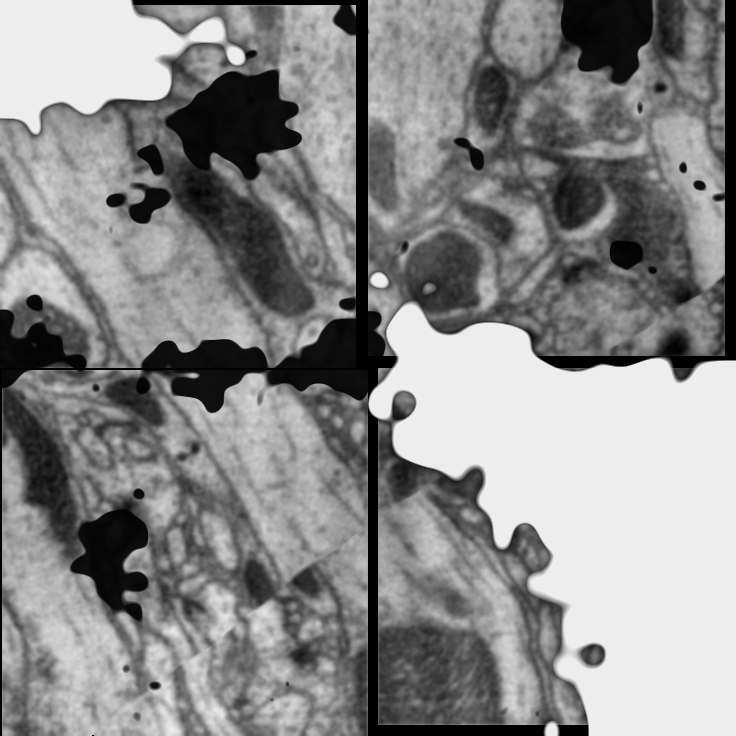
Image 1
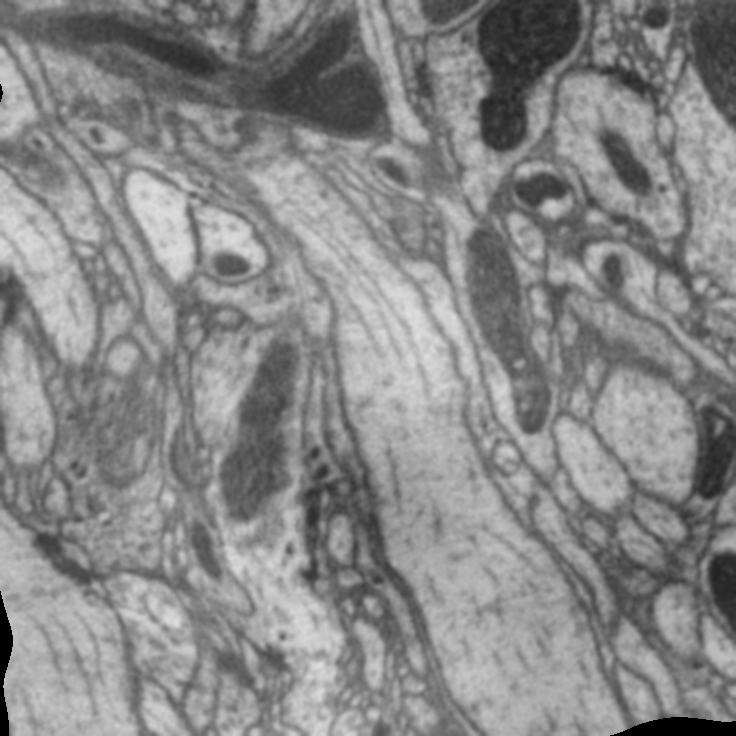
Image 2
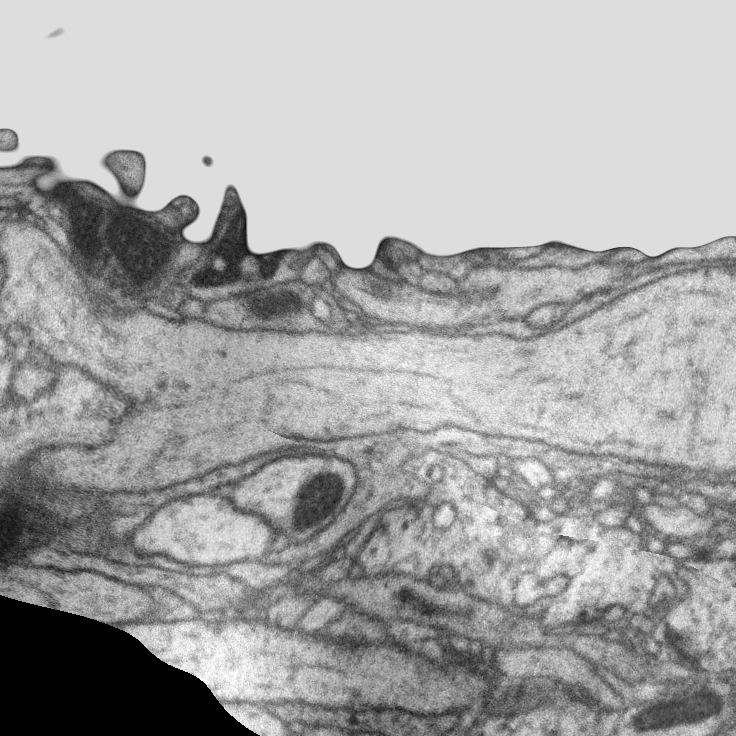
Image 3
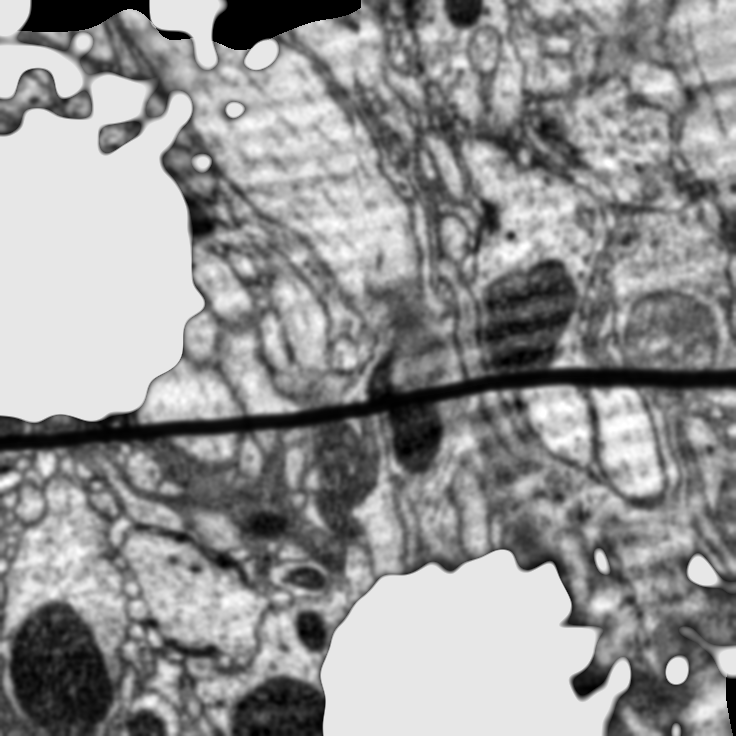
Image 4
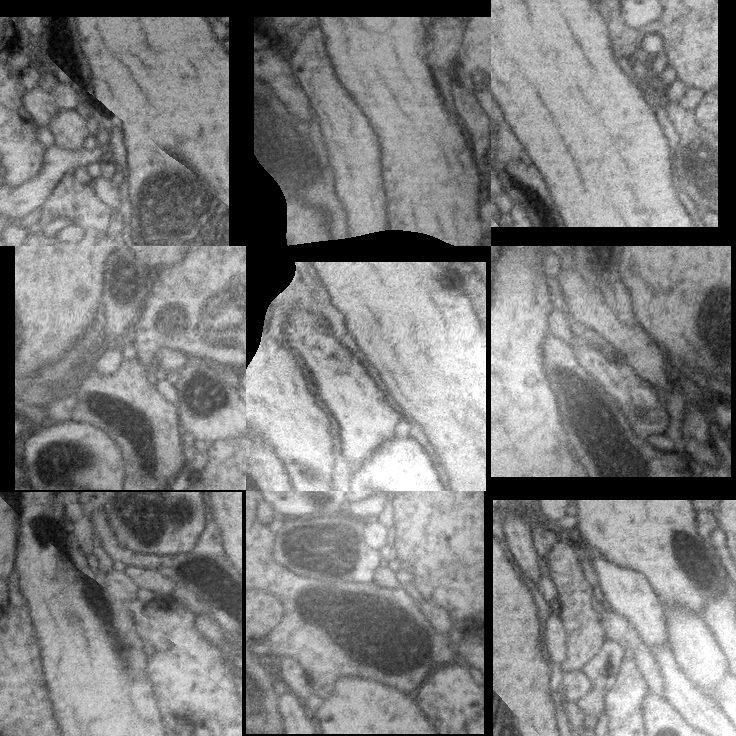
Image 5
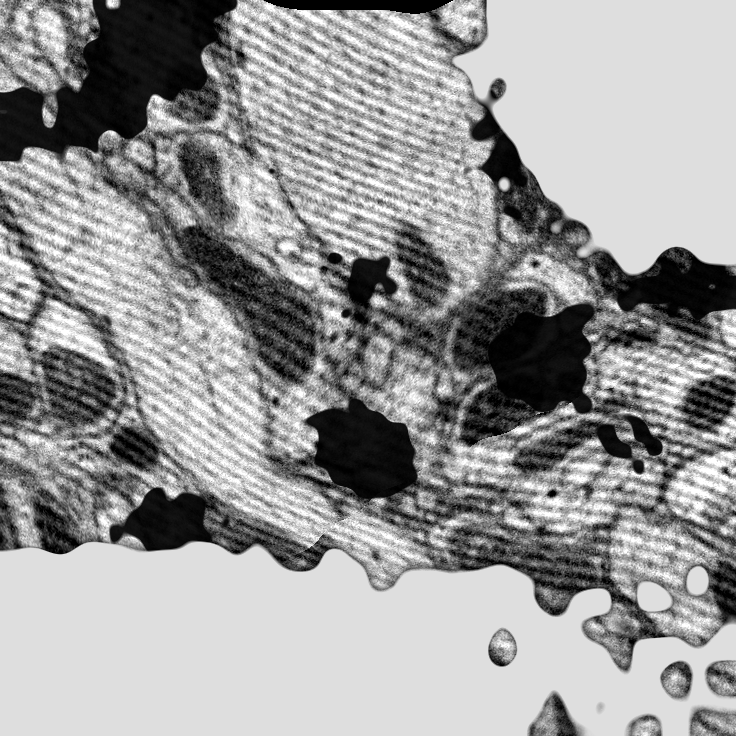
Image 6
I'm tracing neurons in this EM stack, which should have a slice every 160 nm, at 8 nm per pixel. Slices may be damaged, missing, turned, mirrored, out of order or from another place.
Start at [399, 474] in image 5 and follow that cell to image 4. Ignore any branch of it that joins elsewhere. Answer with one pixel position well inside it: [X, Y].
[561, 419]

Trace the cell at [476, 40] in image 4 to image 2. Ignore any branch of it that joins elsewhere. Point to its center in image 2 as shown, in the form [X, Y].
[257, 491]

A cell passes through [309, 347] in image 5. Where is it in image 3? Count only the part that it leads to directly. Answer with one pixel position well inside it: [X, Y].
[197, 529]

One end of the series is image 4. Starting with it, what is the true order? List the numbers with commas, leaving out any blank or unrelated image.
4, 2, 3, 5, 1, 6

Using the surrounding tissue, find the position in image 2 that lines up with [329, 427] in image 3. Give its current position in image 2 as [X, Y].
[282, 263]

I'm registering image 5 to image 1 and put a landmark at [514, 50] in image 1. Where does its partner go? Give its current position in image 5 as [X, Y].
[150, 253]

